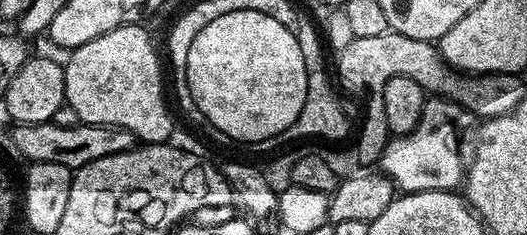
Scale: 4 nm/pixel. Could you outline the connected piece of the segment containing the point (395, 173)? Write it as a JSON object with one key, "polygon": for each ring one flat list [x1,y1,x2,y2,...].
{"polygon":[[440,96,427,100,414,130,387,140,380,162,381,172,391,177,402,193,457,190,464,181,464,161,462,165,462,153,458,150,458,128,469,121,472,121,472,114,456,102]]}

